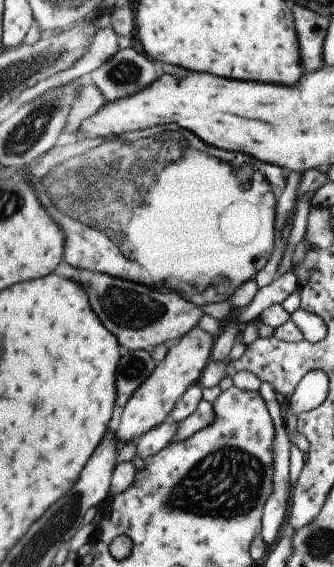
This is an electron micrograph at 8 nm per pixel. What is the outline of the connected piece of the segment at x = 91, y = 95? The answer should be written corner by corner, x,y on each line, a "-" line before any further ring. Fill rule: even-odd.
90,81
82,83
82,91
80,91
80,97
78,101
74,103
74,109
72,109
72,115
70,115
70,123
68,123
68,133
74,133
78,135
80,133
80,125
84,125
86,119
90,119
92,115
98,115
102,111
102,107
108,103
106,97
100,95
98,91
100,87

